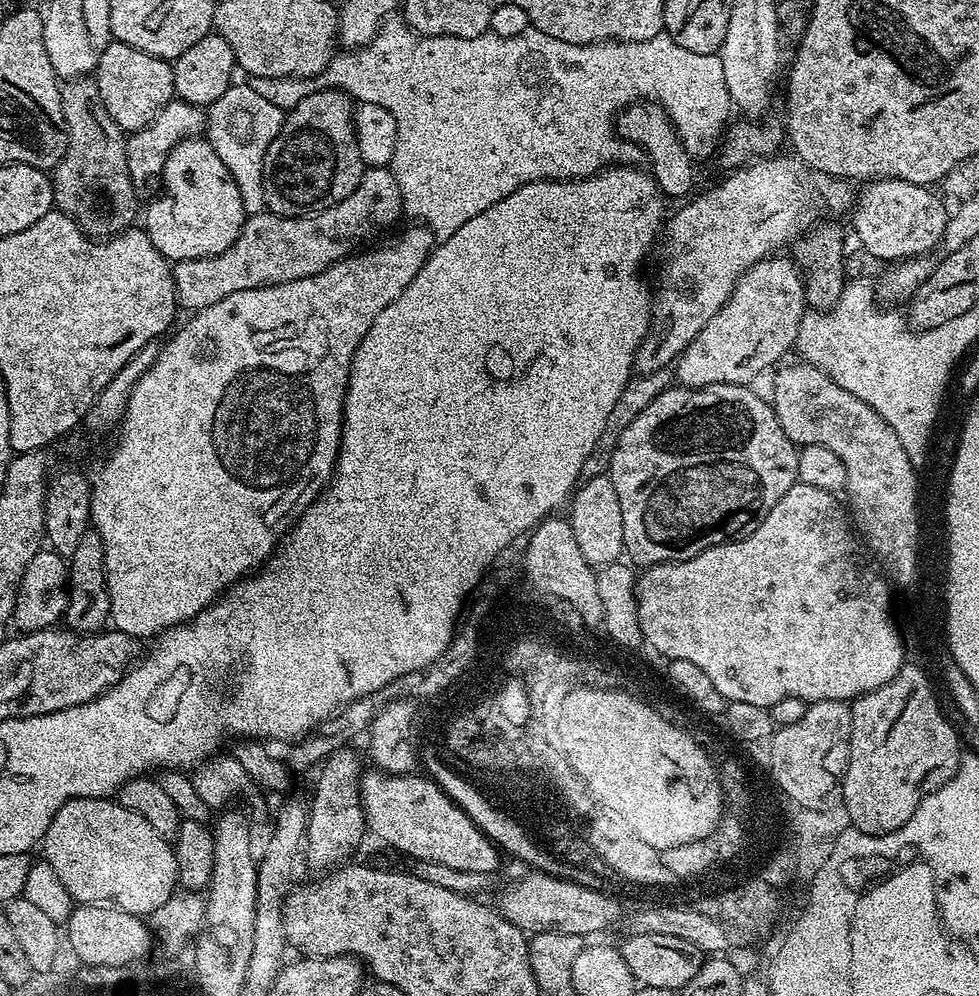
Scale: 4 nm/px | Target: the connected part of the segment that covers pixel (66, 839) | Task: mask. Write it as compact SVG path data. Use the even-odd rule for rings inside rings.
M86 798L85 800L71 800L66 802L58 810L58 814L54 814L54 818L50 822L50 826L46 830L42 841L42 849L44 848L43 859L50 866L54 866L54 870L58 873L58 878L62 881L62 886L66 886L66 890L70 890L73 901L77 905L81 904L107 904L109 908L117 908L123 912L129 912L141 918L151 917L154 910L158 910L158 906L162 906L162 902L166 902L166 898L170 898L173 892L177 891L178 881L178 862L176 861L175 847L164 837L158 834L158 830L154 830L154 826L150 826L150 822L146 822L146 818L142 818L142 814L134 814L134 810L126 810L126 806L122 806L119 802L112 798L95 800L94 798Z

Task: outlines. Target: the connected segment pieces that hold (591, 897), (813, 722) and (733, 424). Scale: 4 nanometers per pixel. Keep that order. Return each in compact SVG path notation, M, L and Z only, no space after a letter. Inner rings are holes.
M529 871L498 903L499 911L526 934L561 932L592 938L595 932L612 928L624 916L624 908L615 895L599 892L584 885L564 880L560 876L539 871Z
M813 700L801 720L790 726L780 726L770 746L771 758L777 780L784 785L801 804L810 808L830 808L844 799L844 775L850 758L850 730L852 729L852 705L847 700Z
M711 384L701 388L685 388L675 386L660 392L624 429L612 448L612 457L608 460L606 475L614 482L614 490L618 490L618 503L622 505L622 534L624 535L624 550L636 566L651 566L654 564L670 564L678 560L689 560L710 546L727 544L729 540L743 537L752 532L774 510L776 503L790 490L790 486L798 483L798 448L792 439L782 430L776 417L776 411L771 403L764 400L751 387L742 384Z

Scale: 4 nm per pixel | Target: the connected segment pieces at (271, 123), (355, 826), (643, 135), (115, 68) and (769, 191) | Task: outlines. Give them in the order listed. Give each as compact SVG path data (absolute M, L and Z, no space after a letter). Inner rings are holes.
M233 82L214 103L206 108L206 139L222 158L238 194L242 194L242 210L245 217L257 216L267 209L264 193L264 159L266 150L278 138L284 125L285 109L273 106L268 99L262 98L252 89L251 83Z
M348 746L339 748L323 761L319 769L321 772L316 784L316 801L310 804L306 841L306 864L308 860L309 866L320 872L316 874L339 869L349 859L347 856L351 854L352 847L366 836L364 803L360 797L362 767L359 758L350 749Z
M635 100L633 104L628 104L621 112L616 113L614 123L616 135L620 139L629 140L631 144L637 146L643 145L646 149L647 159L648 156L652 159L651 175L665 197L684 195L687 197L693 191L692 183L696 180L696 172L692 169L694 157L684 149L676 127L672 125L671 118L661 104L655 104L653 100ZM643 140L645 145L642 143Z
M117 40L102 50L94 79L102 93L102 102L106 102L106 110L110 110L110 118L114 118L114 122L118 122L118 126L128 134L146 127L174 99L176 90L169 61L134 50L134 46L126 46Z
M784 155L766 156L729 171L728 177L721 184L714 185L701 196L693 195L684 202L689 204L682 205L673 216L671 213L667 217L666 227L662 232L664 269L660 272L660 289L654 292L652 323L648 326L648 336L636 351L634 368L637 373L660 372L668 363L669 367L680 357L686 346L690 346L690 342L698 338L698 330L702 330L702 326L706 326L706 322L710 322L710 318L714 318L714 314L722 310L734 286L742 278L742 274L750 270L750 266L787 249L813 227L816 221L827 217L824 216L827 212L847 213L853 207L854 188L849 181L815 172L810 166L797 160L795 155Z

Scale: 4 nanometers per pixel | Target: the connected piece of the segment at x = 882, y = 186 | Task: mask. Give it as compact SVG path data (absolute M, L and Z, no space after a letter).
M883 178L878 180L869 180L863 185L864 188L859 189L858 192L858 203L855 205L854 211L851 213L852 224L856 227L856 236L860 239L860 244L873 256L876 260L888 260L884 262L895 262L897 260L910 260L913 256L928 256L931 253L931 248L939 249L941 247L942 241L944 239L944 231L948 225L948 218L950 215L949 209L944 209L944 204L935 196L933 189L931 187L915 184L914 182L906 182L905 180L885 180Z

